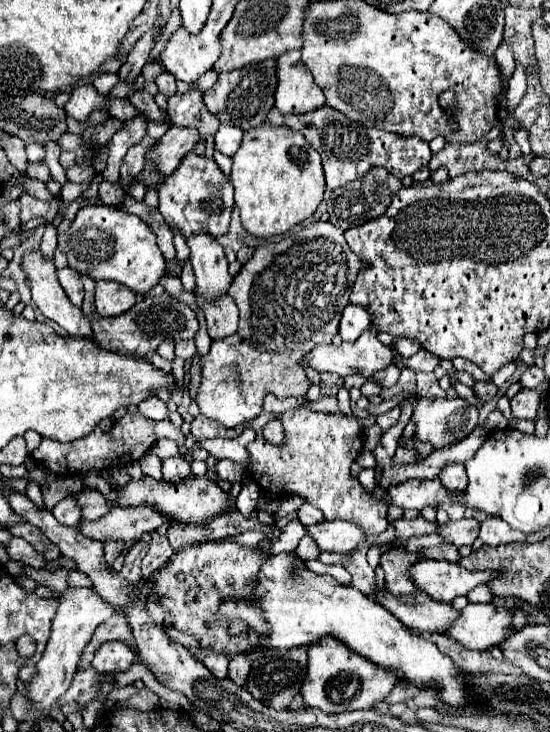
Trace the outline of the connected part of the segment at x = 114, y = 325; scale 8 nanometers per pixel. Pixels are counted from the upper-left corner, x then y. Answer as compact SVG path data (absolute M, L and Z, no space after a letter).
M81 275L81 281L85 285L85 301L83 301L81 309L93 325L93 341L107 351L145 359L151 353L155 353L157 345L163 343L165 339L173 339L173 341L193 339L199 331L199 319L197 319L195 311L187 303L177 301L169 293L163 293L159 297L145 297L129 313L125 313L121 317L101 317L93 305L95 281L91 281L89 275Z

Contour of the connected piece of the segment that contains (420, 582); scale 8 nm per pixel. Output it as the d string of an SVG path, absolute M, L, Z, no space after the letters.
M431 559L417 561L409 573L419 591L445 603L459 595L467 595L473 587L485 585L487 579L491 579L491 571L467 571L457 563Z

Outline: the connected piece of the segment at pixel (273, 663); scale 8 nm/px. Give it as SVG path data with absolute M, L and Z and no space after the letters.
M301 647L301 649L291 649L291 651L283 651L283 653L267 653L259 659L253 661L251 667L251 675L245 683L245 689L259 701L267 703L273 709L287 709L289 703L293 701L293 697L299 693L301 683L307 677L307 649L309 647Z

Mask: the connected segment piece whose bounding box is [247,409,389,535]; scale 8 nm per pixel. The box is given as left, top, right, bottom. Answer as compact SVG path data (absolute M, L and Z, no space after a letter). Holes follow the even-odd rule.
M297 409L297 411L285 411L285 413L261 413L257 419L249 423L249 427L257 433L255 441L247 445L247 453L251 457L249 461L249 471L255 477L255 483L265 489L267 493L273 495L299 495L307 499L307 503L319 507L325 515L327 521L335 519L345 519L359 523L367 535L371 533L383 533L389 525L387 521L387 505L383 501L377 501L373 495L369 495L357 479L351 477L349 469L351 463L355 461L357 453L363 447L363 425L361 419L355 415L325 415L325 413L313 413L309 409ZM279 419L283 423L285 431L285 443L283 445L273 445L263 439L263 427L271 421Z

